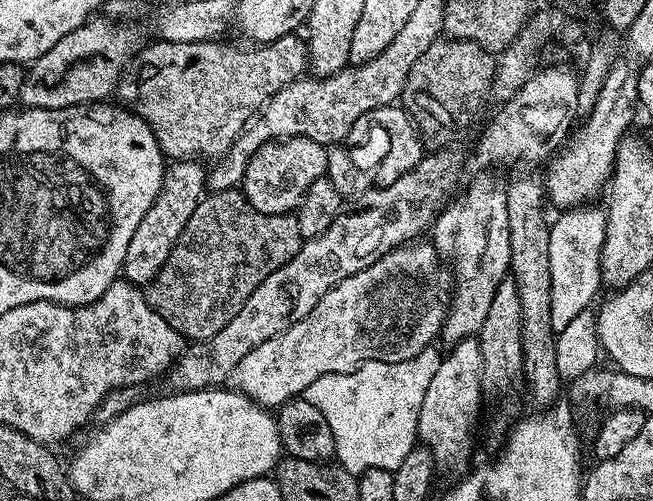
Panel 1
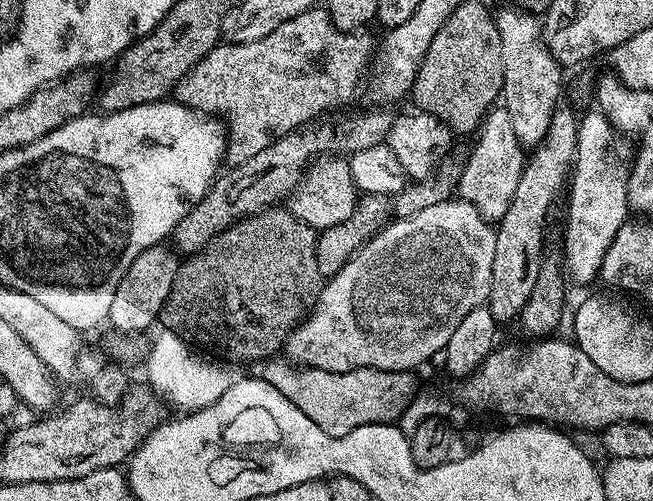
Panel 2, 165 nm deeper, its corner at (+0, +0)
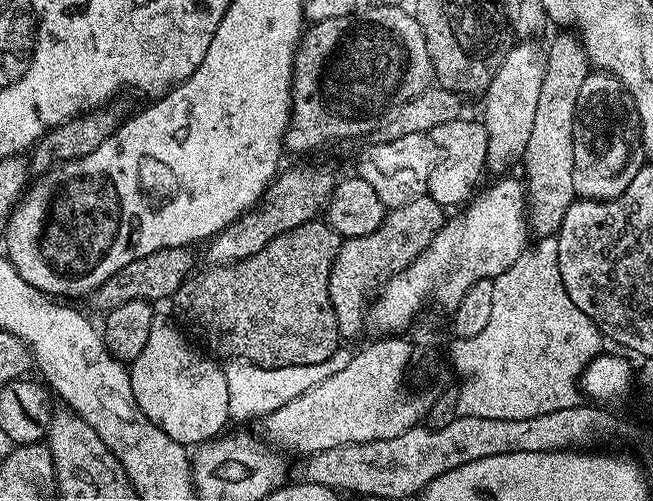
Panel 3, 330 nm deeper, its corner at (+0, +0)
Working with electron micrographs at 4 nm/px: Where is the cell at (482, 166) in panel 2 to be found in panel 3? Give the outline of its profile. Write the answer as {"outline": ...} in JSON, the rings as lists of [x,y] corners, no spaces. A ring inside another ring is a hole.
{"outline":[[[522,40],[507,49],[502,66],[495,72],[491,79],[490,86],[483,93],[484,116],[482,123],[488,135],[488,163],[487,167],[504,168],[507,164],[512,164],[521,159],[526,150],[526,142],[530,142],[530,130],[534,130],[535,107],[538,106],[539,91],[542,88],[542,78],[545,76],[545,49],[536,45],[535,41]]]}

